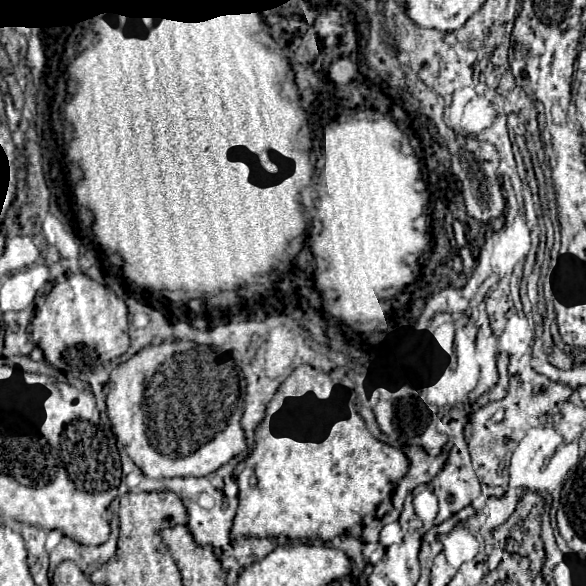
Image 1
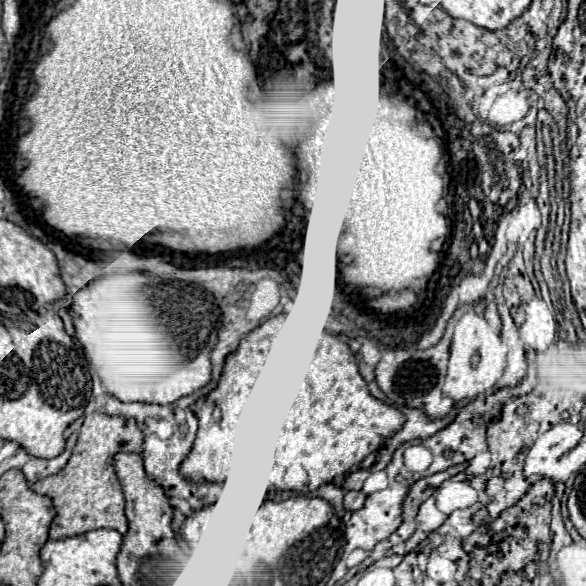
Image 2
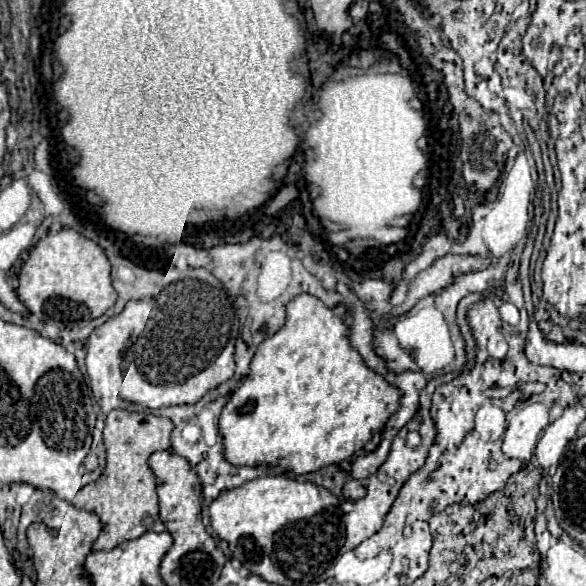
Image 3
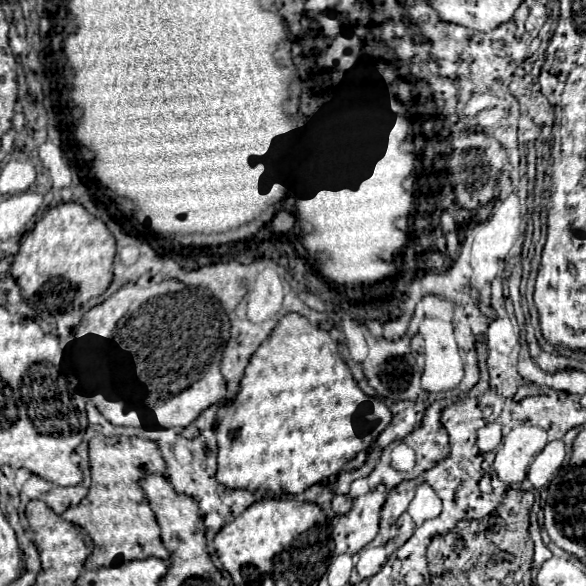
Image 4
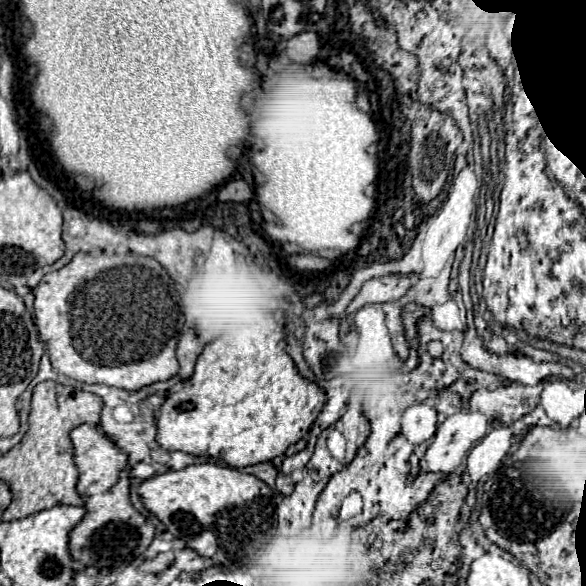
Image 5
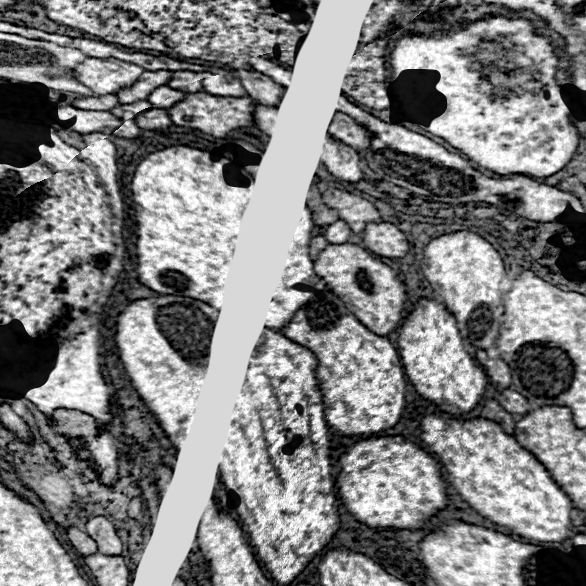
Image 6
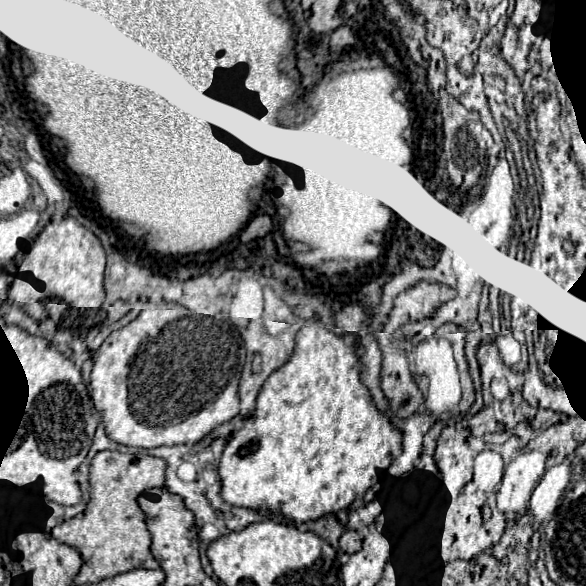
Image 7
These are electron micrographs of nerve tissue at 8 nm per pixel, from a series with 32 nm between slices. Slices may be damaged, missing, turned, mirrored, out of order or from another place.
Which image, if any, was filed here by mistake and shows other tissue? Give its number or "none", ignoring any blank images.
6

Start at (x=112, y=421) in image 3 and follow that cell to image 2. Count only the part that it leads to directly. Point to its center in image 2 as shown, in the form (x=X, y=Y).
(x=85, y=490)

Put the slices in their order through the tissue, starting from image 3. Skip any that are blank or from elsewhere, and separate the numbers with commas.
3, 7, 5, 4, 1, 2

